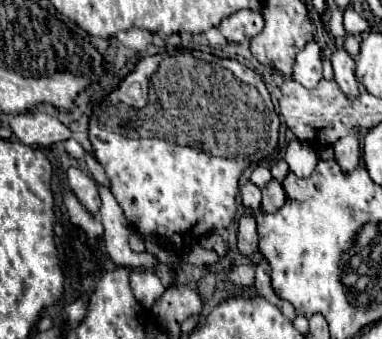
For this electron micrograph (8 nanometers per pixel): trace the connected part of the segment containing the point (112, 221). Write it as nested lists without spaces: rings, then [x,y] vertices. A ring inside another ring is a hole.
[[[97,185],[99,195],[101,195],[101,223],[105,227],[105,247],[107,253],[111,257],[111,261],[119,267],[155,267],[159,261],[153,253],[143,251],[143,253],[135,253],[129,249],[127,237],[131,233],[131,225],[127,223],[123,209],[119,207],[119,203],[115,201],[115,197],[111,195],[111,191],[105,185]]]

